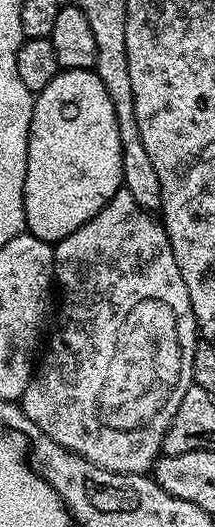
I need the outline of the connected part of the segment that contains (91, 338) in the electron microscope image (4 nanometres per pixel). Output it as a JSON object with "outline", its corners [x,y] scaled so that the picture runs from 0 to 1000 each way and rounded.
{"outline":[[[577,357],[553,359],[437,414],[386,425],[386,433],[330,440],[330,448],[274,455],[247,467],[247,518],[274,545],[274,594],[256,603],[247,643],[237,634],[223,643],[228,658],[219,649],[167,689],[126,744],[107,744],[88,759],[98,778],[130,793],[163,797],[163,805],[181,805],[181,812],[200,812],[200,820],[219,820],[237,835],[256,835],[256,843],[293,843],[293,850],[405,871],[423,880],[558,899],[693,899],[753,860],[749,844],[767,822],[795,797],[814,797],[814,782],[833,782],[833,767],[851,767],[851,751],[870,751],[870,736],[902,731],[898,685],[926,647],[907,592],[888,584],[888,562],[870,554],[870,539],[851,539],[851,516],[833,516],[833,501],[814,501],[814,478],[795,478],[767,431],[698,400],[656,393],[647,380],[628,380],[609,364]]]}

